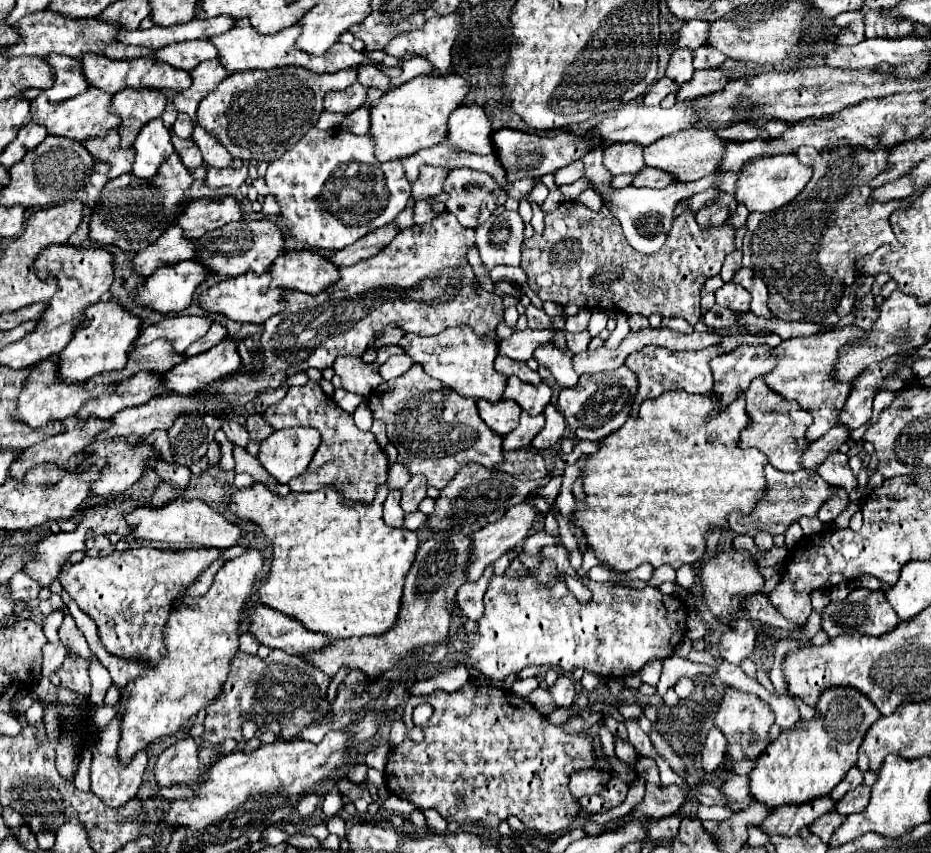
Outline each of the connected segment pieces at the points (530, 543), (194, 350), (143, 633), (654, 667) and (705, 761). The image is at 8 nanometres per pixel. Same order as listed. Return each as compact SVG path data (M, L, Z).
M540 531L540 533L530 535L530 537L524 541L522 551L538 551L538 549L542 549L544 546L559 544L561 541L562 539L560 539L560 535L552 537L552 535L548 535L548 533Z
M214 321L212 323L212 327L210 327L210 331L202 337L202 339L198 339L194 345L190 345L188 347L188 357L194 357L194 355L198 355L198 353L204 353L204 351L208 351L210 347L214 347L216 343L220 343L224 337L228 335L228 331L226 331L226 327L222 325L222 323L218 323L218 321Z
M140 547L128 553L134 559L124 559L122 551L114 551L106 557L84 557L80 563L64 565L58 579L76 605L96 621L108 653L158 663L164 659L164 623L168 621L170 605L222 555L222 551L162 551Z
M660 659L649 661L642 669L643 671L640 672L641 678L644 678L643 681L647 684L656 686L662 672L662 664L663 661Z
M712 727L706 737L706 745L702 749L702 767L706 771L716 771L718 767L722 767L726 749L728 741L724 739L724 733L718 727Z

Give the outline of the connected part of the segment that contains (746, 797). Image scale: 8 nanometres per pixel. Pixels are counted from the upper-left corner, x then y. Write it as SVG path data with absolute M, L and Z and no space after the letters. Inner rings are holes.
M730 775L726 783L722 785L726 797L728 797L728 807L734 811L748 809L754 803L754 797L750 793L750 777L748 775Z

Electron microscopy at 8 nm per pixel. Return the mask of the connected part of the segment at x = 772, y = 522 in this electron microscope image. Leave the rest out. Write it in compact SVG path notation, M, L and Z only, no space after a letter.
M766 465L766 483L768 483L766 497L760 499L760 503L750 515L734 513L728 517L730 529L750 537L754 537L756 531L768 531L772 535L784 533L790 527L790 523L796 523L800 517L804 515L816 517L822 503L826 503L826 499L830 499L830 495L840 489L840 487L828 487L828 483L824 483L824 479L820 479L820 475L812 471L800 469L796 473L784 473L784 471L776 471L772 465Z

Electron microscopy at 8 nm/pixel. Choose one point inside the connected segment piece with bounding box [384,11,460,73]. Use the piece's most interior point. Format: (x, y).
(435, 40)

